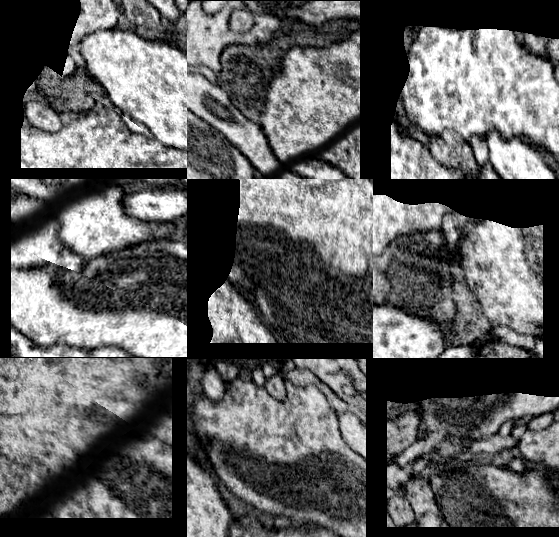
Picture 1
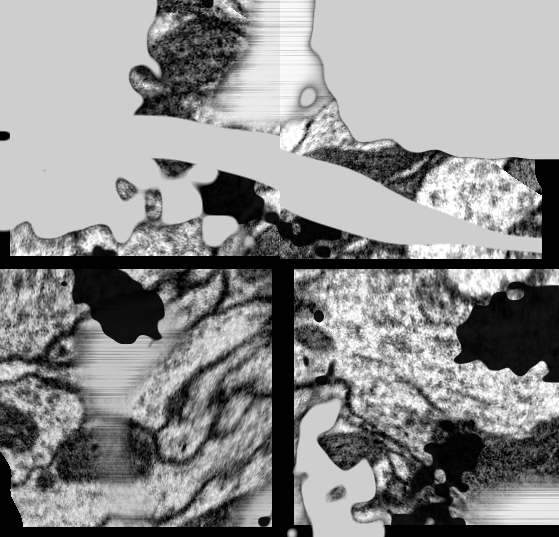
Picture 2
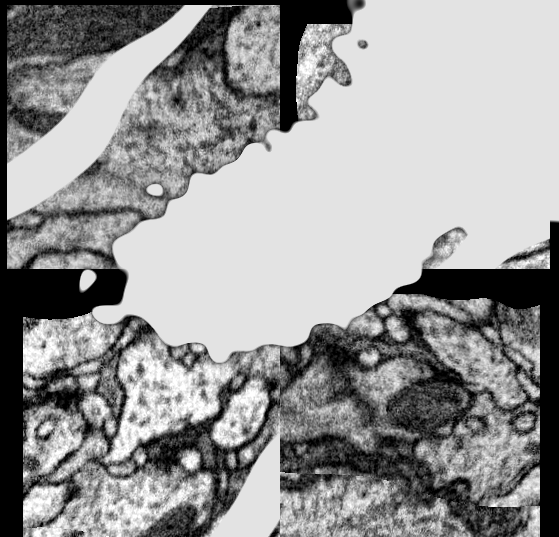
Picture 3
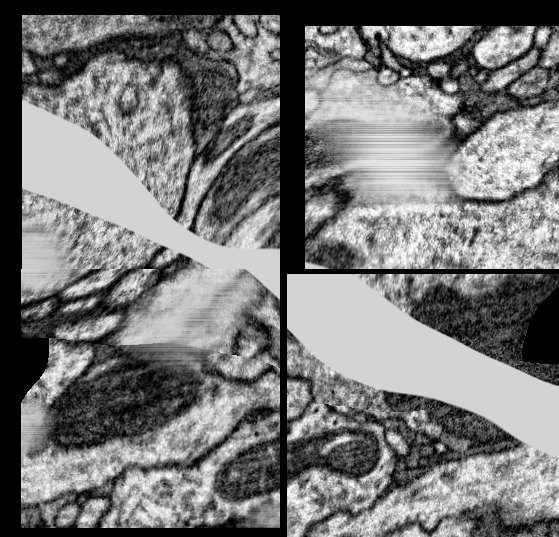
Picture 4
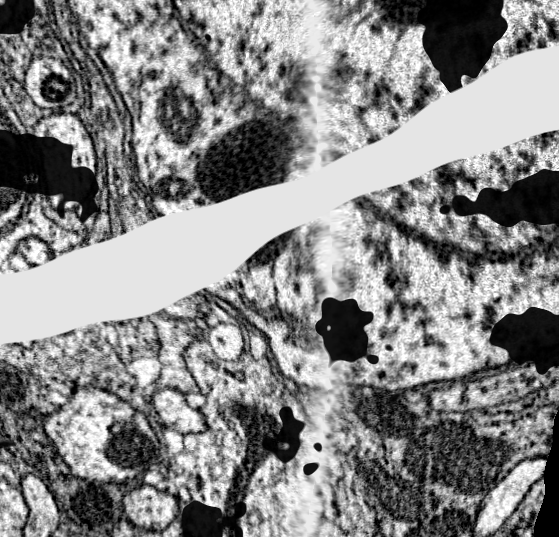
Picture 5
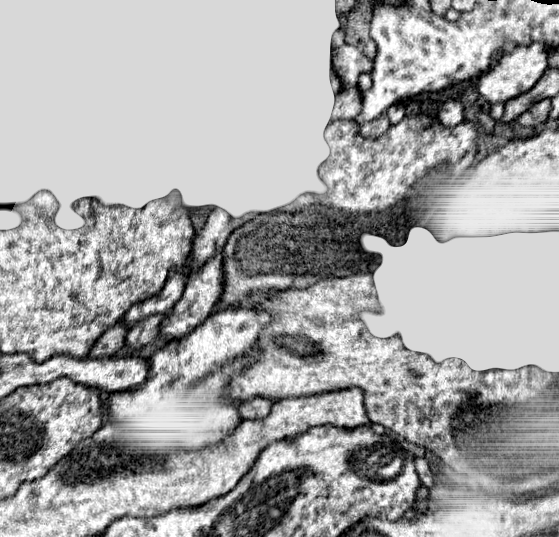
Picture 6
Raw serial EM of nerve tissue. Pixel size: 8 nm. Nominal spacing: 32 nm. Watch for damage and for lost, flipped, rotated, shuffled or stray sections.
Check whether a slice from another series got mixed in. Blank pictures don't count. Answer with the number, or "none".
5

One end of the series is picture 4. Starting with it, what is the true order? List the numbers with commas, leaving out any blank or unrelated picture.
4, 1, 2, 6, 3

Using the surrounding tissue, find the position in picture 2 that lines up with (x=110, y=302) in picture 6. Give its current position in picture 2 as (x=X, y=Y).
(x=67, y=301)

